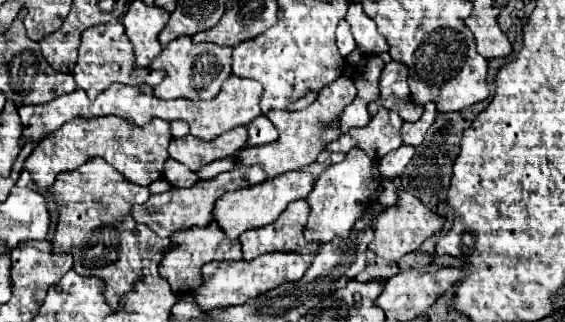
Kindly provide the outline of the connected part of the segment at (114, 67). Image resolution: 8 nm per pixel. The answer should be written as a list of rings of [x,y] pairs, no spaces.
[[[113,20],[107,24],[99,24],[95,28],[87,28],[87,32],[83,32],[73,76],[77,86],[83,88],[91,100],[95,100],[99,92],[103,92],[109,84],[115,82],[129,84],[129,86],[137,86],[137,84],[157,86],[163,80],[163,72],[155,72],[151,68],[135,68],[133,60],[135,60],[133,46],[123,30],[123,24],[119,20]]]

